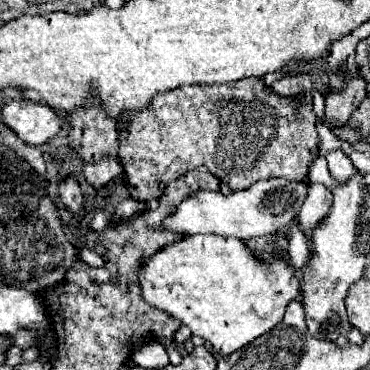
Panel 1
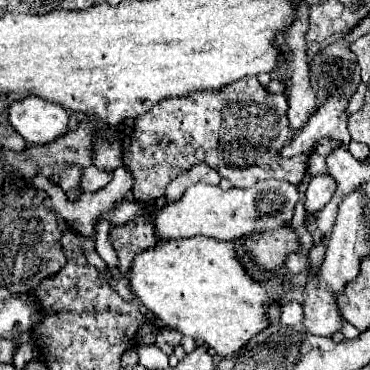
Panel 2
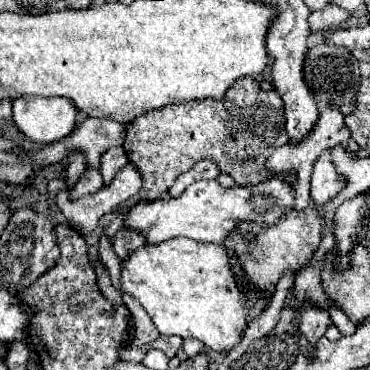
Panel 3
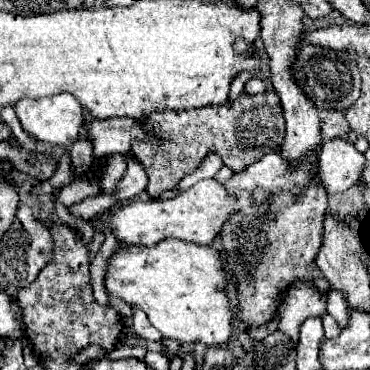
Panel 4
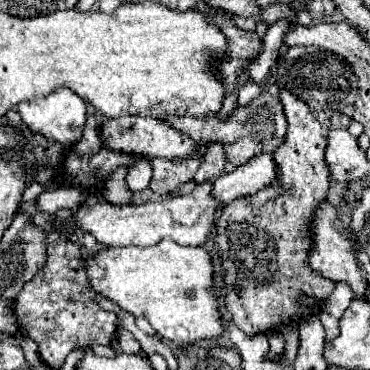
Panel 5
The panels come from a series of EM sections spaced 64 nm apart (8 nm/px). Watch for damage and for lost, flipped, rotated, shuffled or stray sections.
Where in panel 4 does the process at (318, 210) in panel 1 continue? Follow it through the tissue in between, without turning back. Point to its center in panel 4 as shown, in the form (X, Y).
(342, 164)

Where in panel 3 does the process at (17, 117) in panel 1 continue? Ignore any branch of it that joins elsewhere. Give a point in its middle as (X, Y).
(42, 120)

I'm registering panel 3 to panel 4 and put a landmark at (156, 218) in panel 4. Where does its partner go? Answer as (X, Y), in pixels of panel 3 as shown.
(156, 218)

